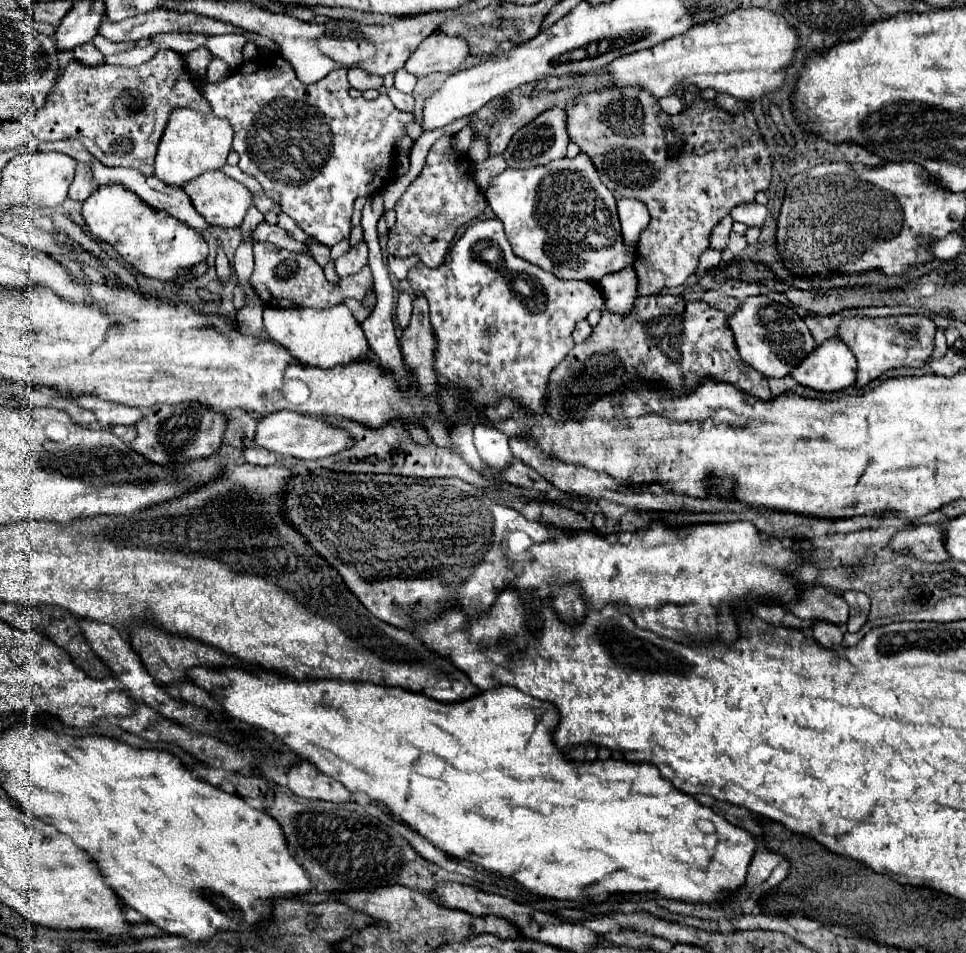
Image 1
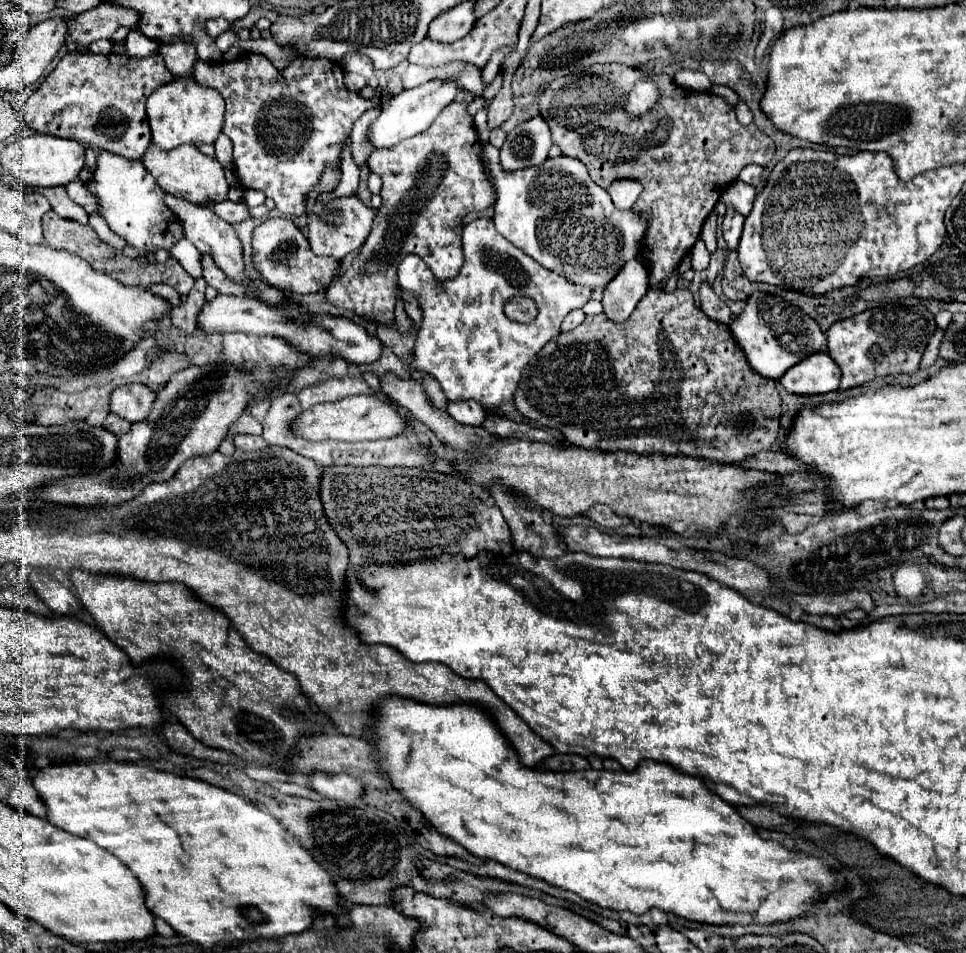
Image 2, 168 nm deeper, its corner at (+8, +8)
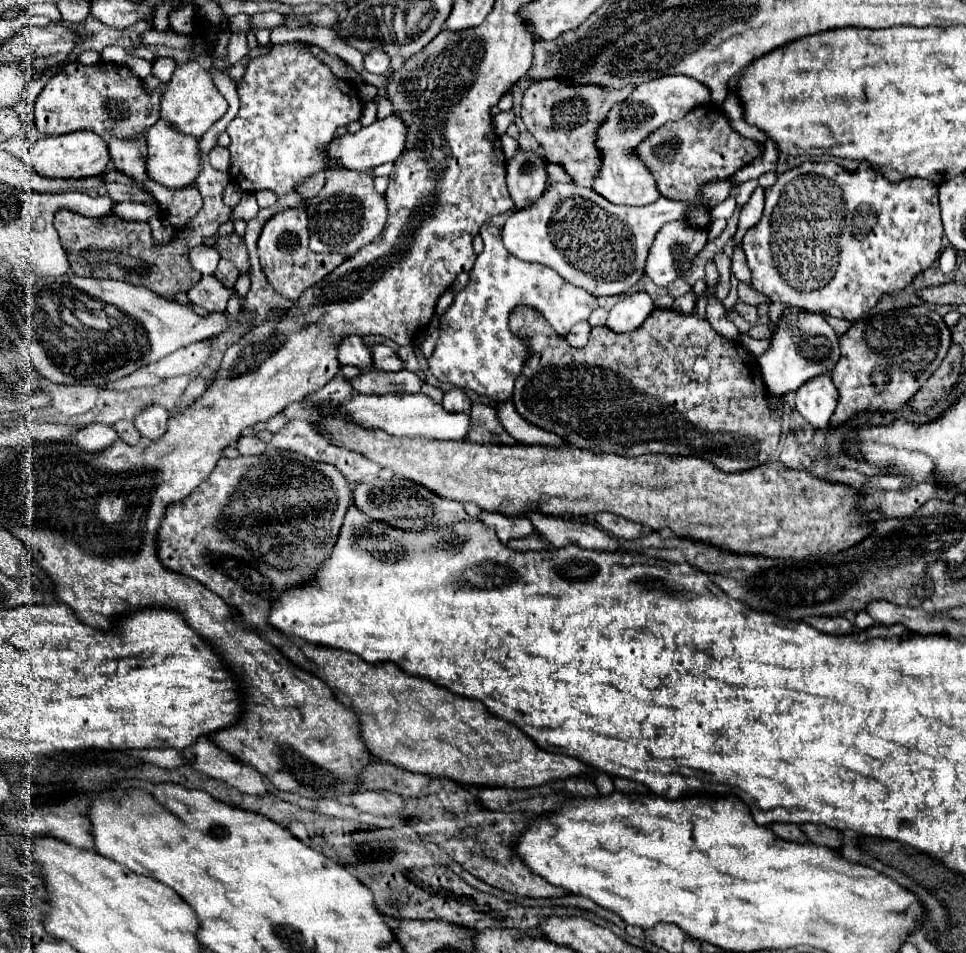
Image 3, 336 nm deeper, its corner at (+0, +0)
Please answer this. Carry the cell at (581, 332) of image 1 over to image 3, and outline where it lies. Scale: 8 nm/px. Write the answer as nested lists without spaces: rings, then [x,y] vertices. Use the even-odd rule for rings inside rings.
[[[585,320],[585,322],[579,322],[577,326],[573,326],[571,332],[565,336],[565,340],[575,348],[583,348],[589,340],[589,332],[591,332],[591,324]]]

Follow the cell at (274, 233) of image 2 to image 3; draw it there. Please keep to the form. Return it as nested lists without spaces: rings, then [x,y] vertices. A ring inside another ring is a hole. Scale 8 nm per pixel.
[[[303,206],[289,208],[275,214],[265,224],[261,238],[257,242],[259,260],[265,276],[269,278],[271,286],[289,300],[297,300],[301,292],[305,292],[305,288],[319,284],[327,274],[331,274],[345,260],[339,254],[315,254],[309,250],[307,242],[309,242],[309,220]]]

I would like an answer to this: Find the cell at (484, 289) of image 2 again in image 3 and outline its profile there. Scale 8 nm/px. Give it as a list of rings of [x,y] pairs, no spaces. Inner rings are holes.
[[[483,226],[479,234],[485,248],[475,260],[467,286],[455,294],[449,310],[441,314],[439,342],[427,362],[431,374],[439,382],[461,390],[473,390],[491,402],[503,404],[513,398],[515,380],[529,358],[525,340],[513,336],[509,330],[509,312],[519,304],[533,306],[545,316],[555,332],[565,338],[573,324],[589,318],[597,308],[597,298],[587,290],[569,284],[551,268],[529,264],[513,256],[503,246],[501,230],[497,226]]]

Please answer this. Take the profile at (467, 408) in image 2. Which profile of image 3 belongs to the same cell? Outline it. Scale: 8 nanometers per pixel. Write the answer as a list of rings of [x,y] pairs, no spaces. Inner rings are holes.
[[[453,388],[443,396],[443,408],[447,412],[465,412],[465,414],[469,414],[471,412],[471,400],[463,390]]]

